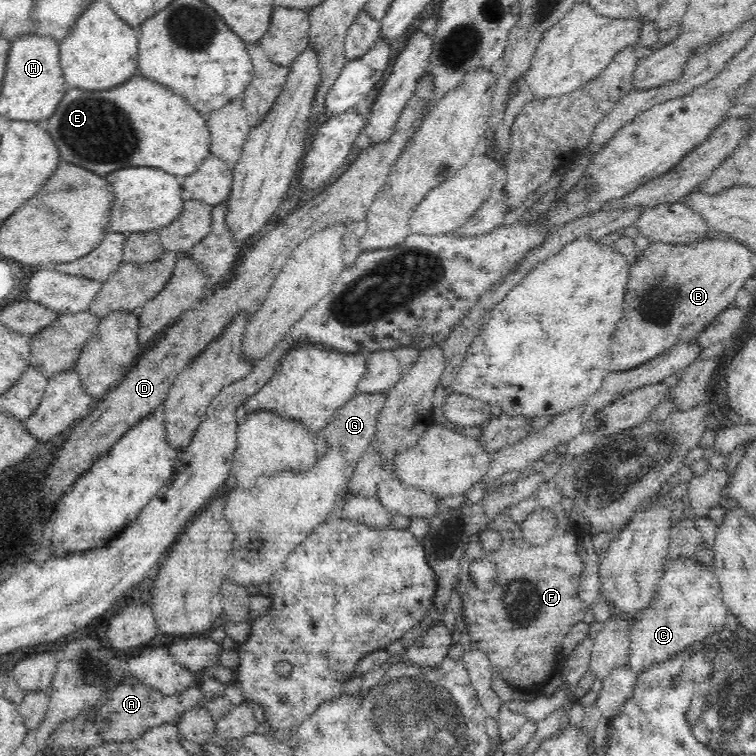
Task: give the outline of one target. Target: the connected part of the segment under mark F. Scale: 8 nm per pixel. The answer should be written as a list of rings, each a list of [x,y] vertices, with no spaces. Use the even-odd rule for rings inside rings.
[[[544,484],[530,498],[524,500],[522,504],[506,508],[490,520],[488,525],[494,530],[498,530],[502,535],[502,548],[496,552],[486,552],[482,548],[480,537],[477,534],[467,538],[464,557],[460,560],[461,574],[458,575],[457,592],[461,596],[463,603],[462,610],[467,622],[466,629],[469,632],[473,648],[479,648],[486,653],[489,658],[492,674],[502,677],[510,686],[519,690],[535,691],[543,686],[550,674],[556,668],[556,660],[560,653],[560,644],[568,630],[577,622],[584,620],[584,614],[589,607],[584,605],[579,597],[579,582],[584,573],[584,562],[579,554],[578,544],[582,538],[582,529],[570,522],[569,512],[562,507],[563,494],[554,488],[546,488]],[[535,510],[552,510],[556,512],[559,525],[556,534],[543,545],[536,546],[526,542],[522,536],[522,526],[526,517]],[[487,561],[496,567],[498,582],[494,590],[486,592],[476,587],[476,583],[470,577],[470,566],[472,562]]]

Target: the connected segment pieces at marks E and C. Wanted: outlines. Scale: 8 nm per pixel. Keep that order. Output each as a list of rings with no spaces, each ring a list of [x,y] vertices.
[[[137,74],[110,90],[80,90],[68,87],[56,112],[46,120],[52,140],[58,146],[61,160],[78,164],[105,176],[115,170],[134,166],[160,169],[181,179],[196,172],[206,156],[210,156],[210,129],[200,112],[168,88],[150,82]]]
[[[669,558],[652,602],[630,622],[629,666],[637,674],[656,662],[664,662],[680,652],[686,652],[694,642],[702,642],[710,634],[724,630],[726,616],[730,612],[723,601],[718,579],[712,568],[699,566],[697,561]]]

